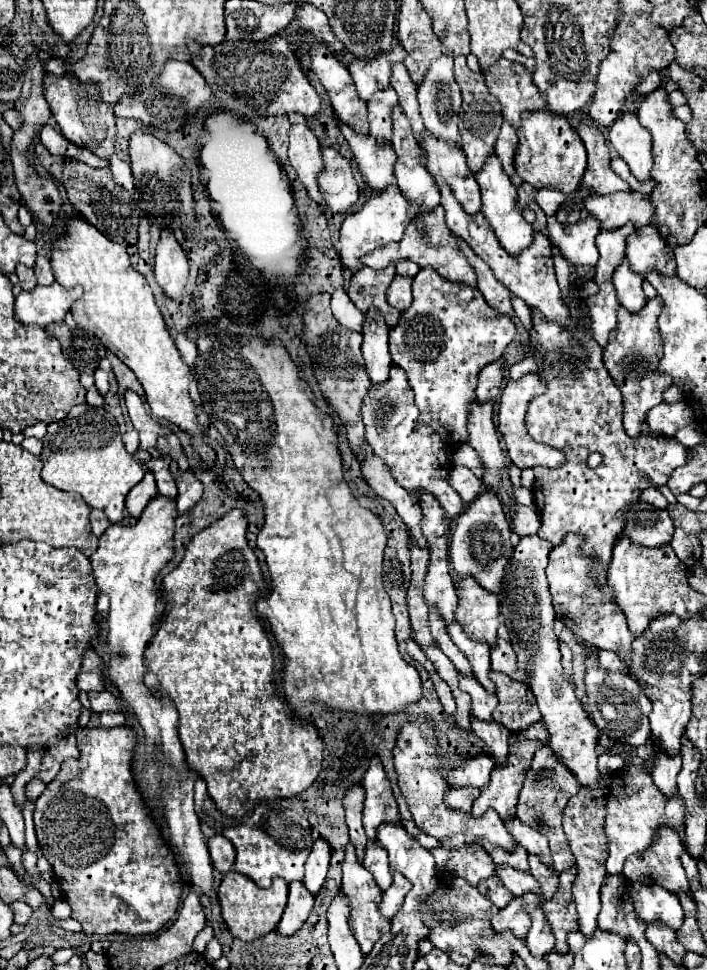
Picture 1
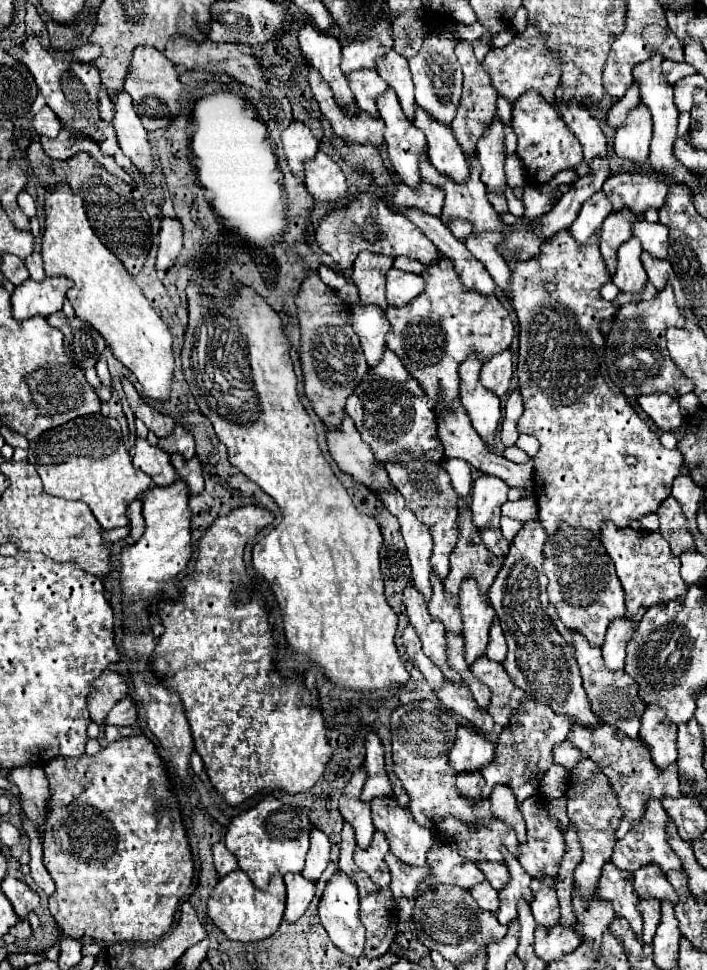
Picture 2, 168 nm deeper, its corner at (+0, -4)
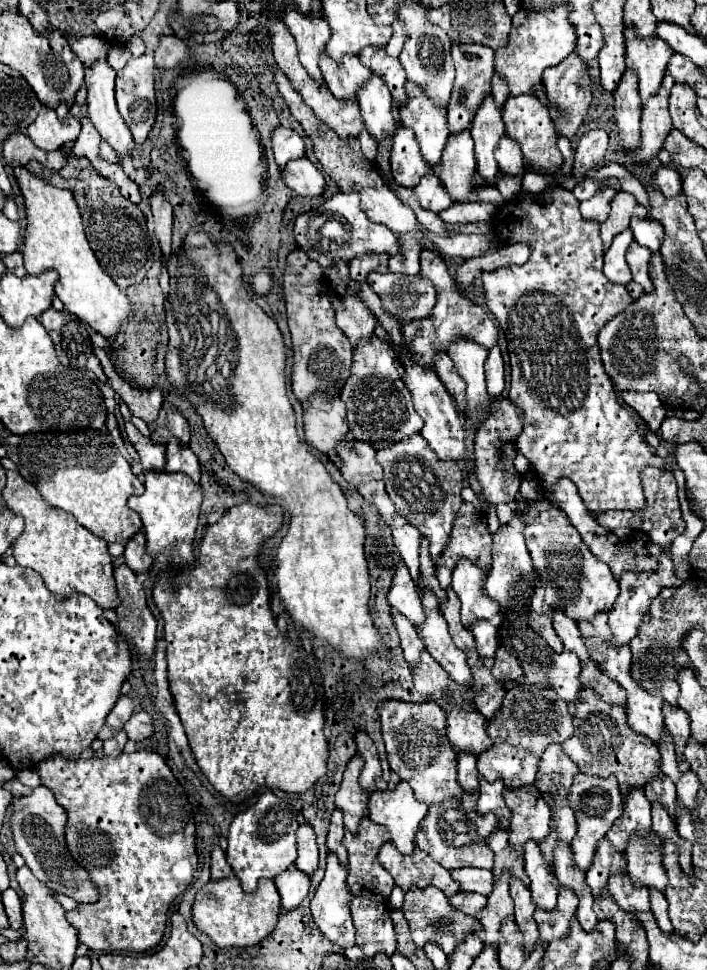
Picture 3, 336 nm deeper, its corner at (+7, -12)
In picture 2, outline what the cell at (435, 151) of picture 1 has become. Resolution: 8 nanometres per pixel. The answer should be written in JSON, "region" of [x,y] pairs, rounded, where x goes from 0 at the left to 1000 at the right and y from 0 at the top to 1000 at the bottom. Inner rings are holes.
{"region":[[[590,110],[584,127],[604,141],[604,162],[612,172],[646,189],[655,189],[663,182],[663,174],[658,168],[658,160],[644,145],[644,139],[635,129],[615,125],[604,114]]]}

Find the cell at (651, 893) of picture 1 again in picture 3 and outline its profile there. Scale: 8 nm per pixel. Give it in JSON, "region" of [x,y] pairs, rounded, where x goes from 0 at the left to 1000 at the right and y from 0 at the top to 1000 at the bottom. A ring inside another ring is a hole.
{"region":[[[922,859],[919,865],[894,863],[885,875],[888,902],[897,912],[908,912],[917,916],[934,916],[945,912],[945,904],[936,894],[936,867]]]}

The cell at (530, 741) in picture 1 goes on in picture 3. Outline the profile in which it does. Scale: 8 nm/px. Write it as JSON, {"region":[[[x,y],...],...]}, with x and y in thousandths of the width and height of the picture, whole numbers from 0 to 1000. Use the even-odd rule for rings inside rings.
{"region":[[[727,706],[716,712],[710,729],[690,747],[696,770],[676,780],[679,801],[685,801],[687,805],[710,803],[716,813],[755,809],[758,793],[769,772],[778,766],[801,764],[809,756],[812,747],[809,737],[803,735],[803,727],[792,723],[792,719],[781,710],[769,710],[767,706]]]}

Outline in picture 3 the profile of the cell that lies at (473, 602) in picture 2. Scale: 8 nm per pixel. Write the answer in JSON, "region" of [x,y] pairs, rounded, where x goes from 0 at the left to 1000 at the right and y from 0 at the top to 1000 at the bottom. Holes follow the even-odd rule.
{"region":[[[651,578],[639,593],[639,607],[653,620],[653,644],[665,648],[668,640],[696,638],[704,632],[702,620],[685,611],[685,589],[665,578]]]}

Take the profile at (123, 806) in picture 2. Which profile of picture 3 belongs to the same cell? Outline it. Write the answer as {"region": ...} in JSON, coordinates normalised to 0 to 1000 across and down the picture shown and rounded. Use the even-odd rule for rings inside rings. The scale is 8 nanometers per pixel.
{"region":[[[218,774],[170,776],[167,780],[130,780],[96,785],[71,780],[51,791],[59,809],[65,809],[82,830],[93,834],[93,871],[113,894],[124,896],[130,910],[139,916],[139,929],[113,931],[93,941],[93,947],[110,960],[110,970],[130,980],[190,980],[218,978],[235,958],[235,939],[246,927],[260,921],[274,904],[277,873],[274,873],[274,842],[269,828],[252,805]]]}

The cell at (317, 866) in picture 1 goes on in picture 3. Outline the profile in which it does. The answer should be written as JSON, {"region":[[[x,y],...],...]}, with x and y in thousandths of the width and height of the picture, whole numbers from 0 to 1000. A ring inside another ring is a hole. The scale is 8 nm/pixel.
{"region":[[[436,848],[421,855],[419,867],[421,867],[421,886],[416,892],[427,900],[441,902],[450,896],[450,873],[447,873],[447,861]]]}

